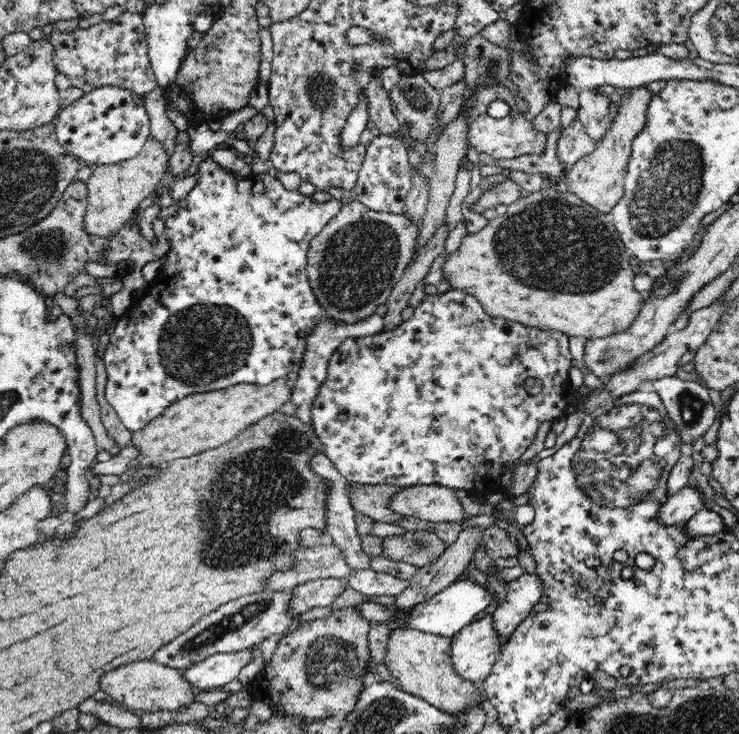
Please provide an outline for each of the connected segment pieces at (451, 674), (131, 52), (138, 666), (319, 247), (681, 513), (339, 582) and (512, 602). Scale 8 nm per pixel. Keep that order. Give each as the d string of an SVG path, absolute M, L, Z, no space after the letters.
M406 627L391 630L385 646L386 668L398 681L400 689L424 699L443 714L465 711L487 699L481 684L470 683L458 677L449 658L451 642L452 637L441 637Z
M124 10L113 21L102 21L86 29L78 27L71 32L54 28L43 38L53 46L56 71L68 76L71 86L85 93L103 86L118 86L144 96L159 86L148 57L145 26L139 14Z
M152 659L119 666L103 675L100 678L100 690L128 710L145 710L147 714L158 710L183 711L195 697L195 688L182 677L180 669L160 664Z
M356 199L350 204L342 205L340 213L331 218L312 238L307 254L306 274L325 317L332 322L354 324L358 320L376 314L376 308L380 304L385 304L393 286L400 280L404 270L414 258L420 226L421 223L410 221L404 212L400 214L375 212Z
M688 484L676 494L669 496L658 510L658 521L664 525L685 524L687 520L704 508L704 493L698 486Z
M320 578L299 584L291 590L290 611L297 620L310 608L327 608L346 589L342 578Z
M523 573L507 582L506 600L492 612L493 627L501 640L508 640L537 602L545 600L543 584L537 574Z

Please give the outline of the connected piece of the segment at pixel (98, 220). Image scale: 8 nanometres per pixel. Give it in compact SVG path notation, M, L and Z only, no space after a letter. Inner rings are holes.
M150 136L134 158L116 164L93 166L92 174L86 181L88 208L84 215L84 230L100 238L114 238L132 218L142 200L160 186L169 158L163 144Z

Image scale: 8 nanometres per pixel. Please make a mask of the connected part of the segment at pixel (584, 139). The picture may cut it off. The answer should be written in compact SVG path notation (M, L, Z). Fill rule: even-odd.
M578 117L565 128L556 146L556 152L559 160L566 165L573 165L584 155L590 154L595 148L594 141L585 131L584 126Z

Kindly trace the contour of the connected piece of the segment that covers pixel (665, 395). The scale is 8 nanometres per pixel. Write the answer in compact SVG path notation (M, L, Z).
M677 375L665 376L653 381L656 393L663 400L666 411L676 425L676 433L682 443L694 443L699 437L704 436L714 424L718 416L706 387L696 381L684 381Z

